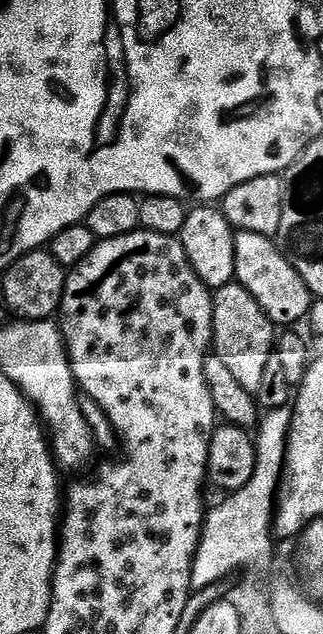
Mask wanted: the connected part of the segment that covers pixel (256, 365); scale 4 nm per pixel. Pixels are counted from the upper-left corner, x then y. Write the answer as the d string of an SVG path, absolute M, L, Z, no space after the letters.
M238 282L226 284L214 293L213 306L213 341L214 355L229 366L230 373L237 378L248 392L258 393L265 368L277 348L277 328L261 310L259 303Z

